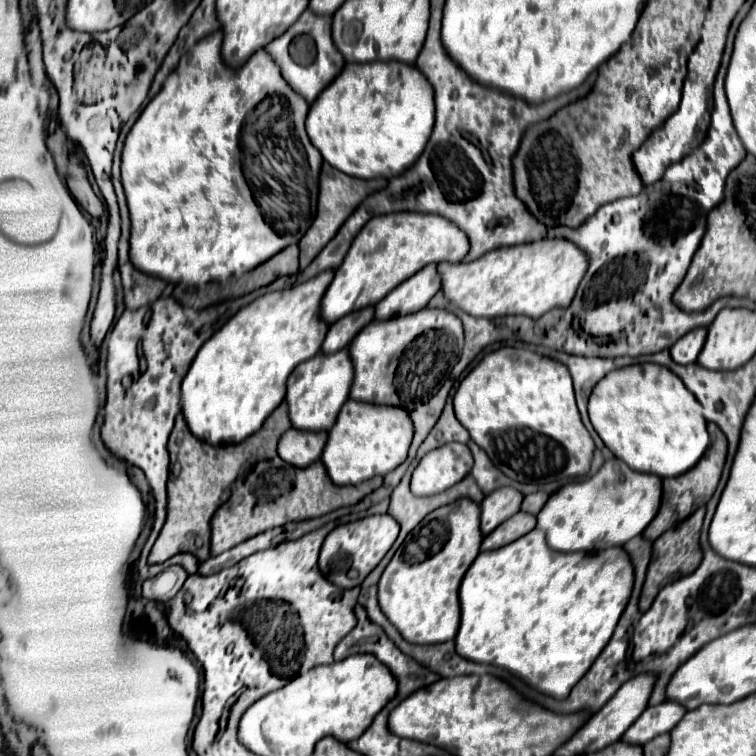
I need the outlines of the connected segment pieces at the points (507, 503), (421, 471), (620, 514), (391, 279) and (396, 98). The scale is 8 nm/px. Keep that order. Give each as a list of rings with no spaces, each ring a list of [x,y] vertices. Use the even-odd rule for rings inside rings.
[[[504,486],[504,488],[490,492],[480,504],[480,508],[482,508],[482,516],[480,516],[482,534],[488,536],[496,526],[500,526],[504,520],[508,520],[508,516],[516,514],[520,510],[522,498],[524,496],[512,486]]]
[[[452,442],[428,452],[412,472],[410,490],[414,496],[432,496],[460,482],[472,468],[472,454],[466,444]]]
[[[610,458],[594,476],[570,482],[556,490],[538,512],[538,528],[544,530],[548,546],[558,552],[596,552],[610,546],[624,546],[652,522],[660,498],[660,476],[636,472],[620,458]]]
[[[392,212],[374,216],[358,232],[344,264],[336,270],[336,276],[322,298],[322,318],[332,324],[348,312],[356,312],[370,304],[374,306],[426,264],[438,264],[444,260],[462,262],[468,250],[468,236],[444,216],[424,212]]]
[[[398,60],[346,64],[312,102],[306,132],[322,158],[348,176],[392,178],[418,160],[434,126],[432,84],[412,64]]]

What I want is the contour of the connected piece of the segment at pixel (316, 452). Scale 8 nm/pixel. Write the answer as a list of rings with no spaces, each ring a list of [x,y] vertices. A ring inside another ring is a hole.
[[[290,428],[278,440],[278,456],[288,464],[304,468],[322,456],[326,438],[326,432],[304,432]]]

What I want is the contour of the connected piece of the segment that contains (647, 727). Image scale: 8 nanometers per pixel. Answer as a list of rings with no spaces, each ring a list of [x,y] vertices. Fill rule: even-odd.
[[[664,700],[656,706],[648,706],[640,718],[624,732],[622,740],[632,744],[646,744],[658,734],[670,732],[686,714],[686,708],[674,700]]]

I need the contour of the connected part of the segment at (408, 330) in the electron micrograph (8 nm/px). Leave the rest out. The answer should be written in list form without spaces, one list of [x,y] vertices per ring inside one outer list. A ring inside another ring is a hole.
[[[422,308],[420,312],[412,312],[408,316],[394,316],[392,320],[372,320],[372,324],[366,324],[350,344],[350,358],[354,362],[354,384],[350,390],[350,398],[370,404],[404,406],[412,410],[412,404],[416,404],[416,400],[402,400],[394,388],[394,370],[398,368],[398,360],[404,348],[426,330],[446,330],[446,344],[452,344],[452,340],[460,340],[460,328],[460,318],[442,308]]]

